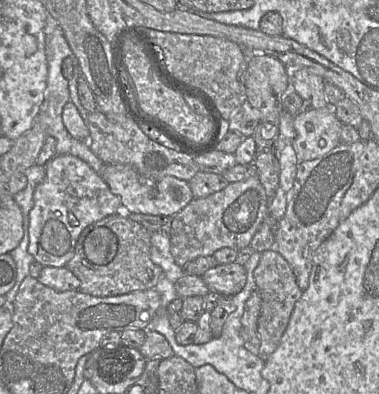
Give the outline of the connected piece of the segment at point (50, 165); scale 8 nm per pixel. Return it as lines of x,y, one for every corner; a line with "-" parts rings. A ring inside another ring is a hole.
55,155
45,166
46,175
35,189
34,206
29,214
28,252
43,266
67,267
85,228
109,215
129,217
131,213
104,179
80,158

